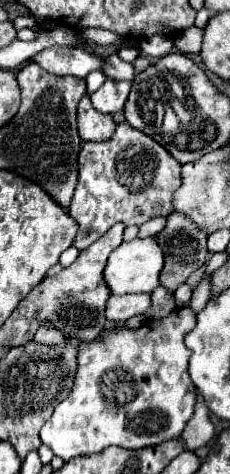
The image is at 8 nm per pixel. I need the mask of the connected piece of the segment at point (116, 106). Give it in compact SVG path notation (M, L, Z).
M107 78L105 84L97 92L91 94L91 102L93 102L95 110L105 112L105 114L113 114L113 112L123 110L129 90L131 90L131 82L127 82L127 80L117 82L117 80Z

